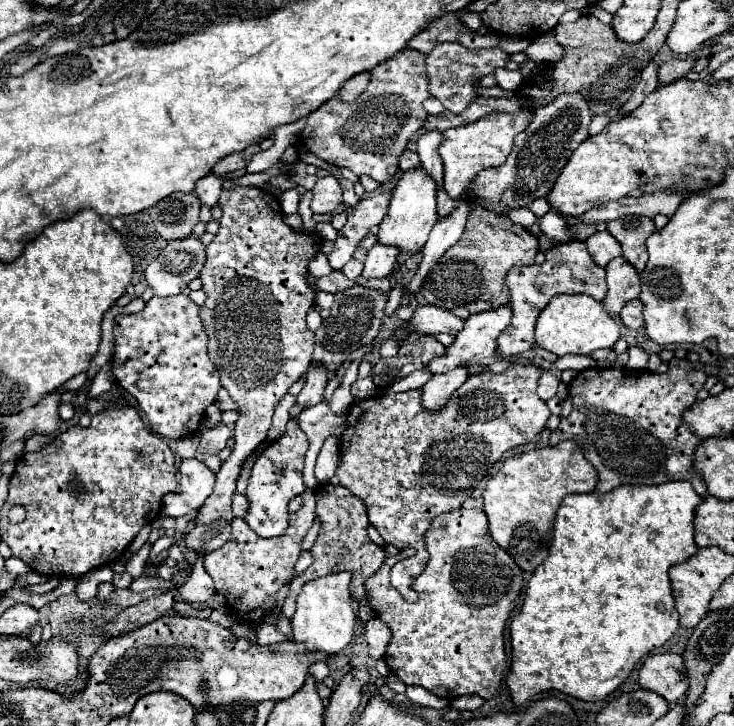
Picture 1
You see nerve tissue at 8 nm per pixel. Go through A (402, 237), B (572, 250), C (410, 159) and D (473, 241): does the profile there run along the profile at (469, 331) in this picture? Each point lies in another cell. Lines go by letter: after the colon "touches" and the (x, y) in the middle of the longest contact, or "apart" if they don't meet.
A: apart
B: touches (505, 328)
C: apart
D: touches (490, 310)

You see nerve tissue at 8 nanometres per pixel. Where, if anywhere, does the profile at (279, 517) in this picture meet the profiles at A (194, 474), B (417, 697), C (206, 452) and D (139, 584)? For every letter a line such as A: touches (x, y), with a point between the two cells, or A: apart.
A: apart
B: apart
C: apart
D: apart

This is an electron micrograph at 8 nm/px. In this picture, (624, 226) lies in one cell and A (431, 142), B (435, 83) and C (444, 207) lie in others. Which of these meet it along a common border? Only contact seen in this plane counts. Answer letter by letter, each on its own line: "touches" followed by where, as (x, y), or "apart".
A: apart
B: apart
C: apart

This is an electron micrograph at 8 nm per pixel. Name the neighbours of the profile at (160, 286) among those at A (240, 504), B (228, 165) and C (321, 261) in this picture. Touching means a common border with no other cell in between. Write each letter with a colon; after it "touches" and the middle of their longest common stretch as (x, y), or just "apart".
A: apart
B: apart
C: apart

